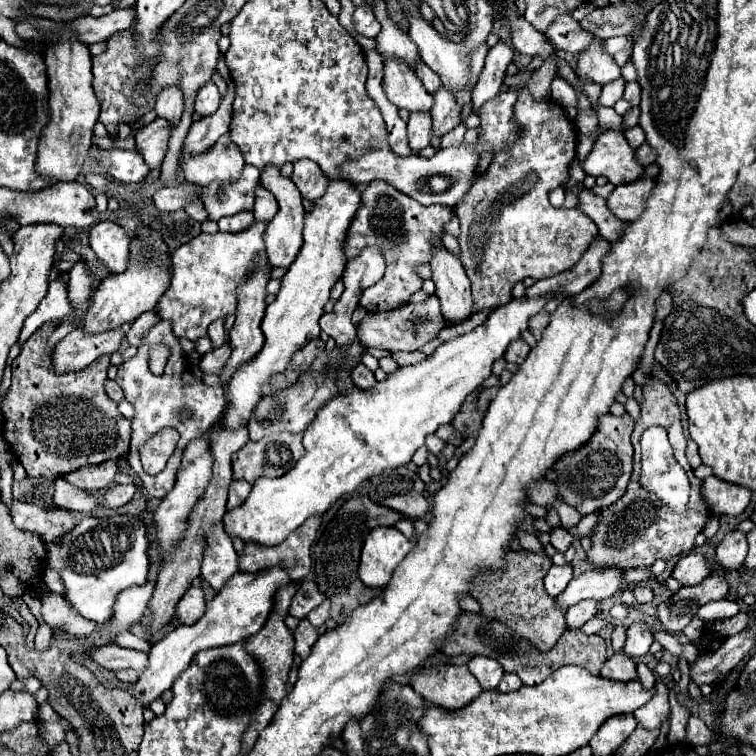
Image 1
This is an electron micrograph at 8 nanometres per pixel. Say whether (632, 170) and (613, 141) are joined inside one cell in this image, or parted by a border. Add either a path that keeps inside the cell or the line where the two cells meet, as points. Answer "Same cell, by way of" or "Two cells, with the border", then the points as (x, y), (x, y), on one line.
Same cell, by way of (624, 154)

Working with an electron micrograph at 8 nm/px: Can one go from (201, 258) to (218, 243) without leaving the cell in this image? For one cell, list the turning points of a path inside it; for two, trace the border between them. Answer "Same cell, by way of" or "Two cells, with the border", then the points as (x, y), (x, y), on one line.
Same cell, by way of (208, 250)

